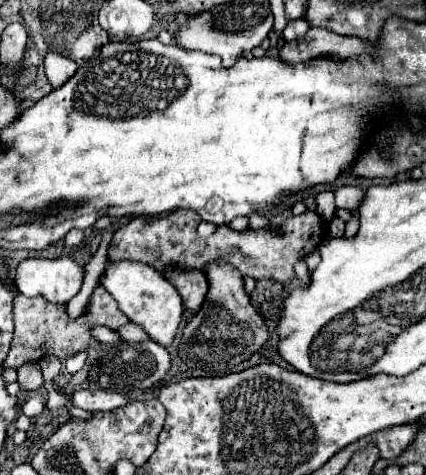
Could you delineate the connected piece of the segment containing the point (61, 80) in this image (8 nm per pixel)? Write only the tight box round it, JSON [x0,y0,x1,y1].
[44,53,78,89]

